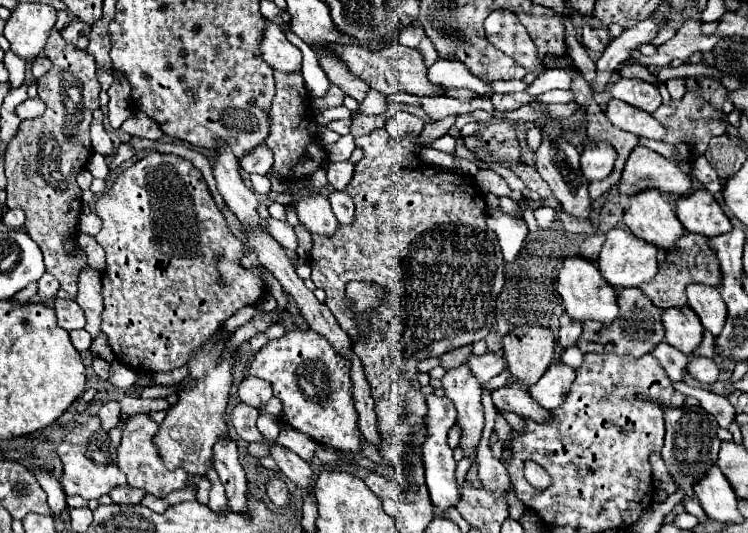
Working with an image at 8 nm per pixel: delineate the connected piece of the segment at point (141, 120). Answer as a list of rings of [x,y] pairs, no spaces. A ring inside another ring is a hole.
[[[134,111],[134,115],[130,115],[122,129],[132,135],[132,137],[140,137],[140,139],[160,139],[162,137],[162,131],[158,127],[158,123],[154,123],[152,119],[148,119],[148,115],[140,113],[140,111]]]

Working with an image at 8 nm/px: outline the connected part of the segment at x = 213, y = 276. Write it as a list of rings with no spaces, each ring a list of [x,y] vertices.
[[[148,153],[142,161],[138,161],[136,165],[132,165],[130,169],[126,169],[122,175],[118,175],[116,183],[94,203],[94,213],[102,219],[102,229],[96,235],[96,241],[102,245],[102,249],[106,251],[106,269],[102,273],[102,299],[104,299],[104,313],[102,313],[102,333],[108,339],[108,345],[112,347],[116,359],[128,367],[134,367],[136,371],[172,371],[178,369],[182,365],[186,365],[190,353],[200,347],[208,337],[212,337],[218,327],[222,327],[222,323],[226,319],[230,319],[238,309],[246,307],[246,305],[256,305],[258,301],[262,301],[264,297],[264,279],[260,275],[260,269],[244,269],[240,265],[240,259],[244,255],[244,247],[242,243],[228,231],[226,221],[222,217],[222,213],[218,211],[206,181],[202,177],[202,173],[186,159],[178,157],[178,155],[166,155],[166,153]]]

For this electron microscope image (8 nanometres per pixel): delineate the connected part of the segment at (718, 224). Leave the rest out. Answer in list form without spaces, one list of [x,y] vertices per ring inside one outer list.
[[[692,191],[676,201],[676,217],[688,233],[700,233],[704,237],[722,235],[732,229],[730,219],[708,191]]]

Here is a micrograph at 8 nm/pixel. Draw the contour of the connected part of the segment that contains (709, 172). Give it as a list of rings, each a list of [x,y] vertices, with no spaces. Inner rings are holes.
[[[704,155],[692,165],[692,173],[696,175],[696,179],[698,179],[712,195],[716,195],[716,193],[722,191],[722,183],[720,183],[716,171],[710,167],[710,163],[706,161]]]

